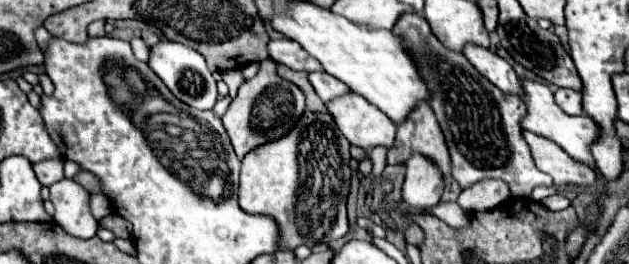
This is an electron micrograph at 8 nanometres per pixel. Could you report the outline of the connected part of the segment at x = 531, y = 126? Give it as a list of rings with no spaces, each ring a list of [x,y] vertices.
[[[523,81],[523,101],[527,105],[527,117],[521,121],[523,129],[535,133],[535,135],[541,135],[549,141],[555,141],[565,153],[569,153],[575,161],[579,163],[587,163],[587,167],[591,167],[595,173],[597,173],[597,179],[601,183],[607,183],[603,179],[603,175],[599,173],[599,169],[595,169],[595,159],[593,159],[593,153],[591,153],[591,145],[599,139],[599,127],[595,125],[595,121],[591,121],[591,117],[585,117],[585,115],[567,115],[553,99],[553,93],[549,91],[547,85],[543,83],[533,83],[533,81]]]

